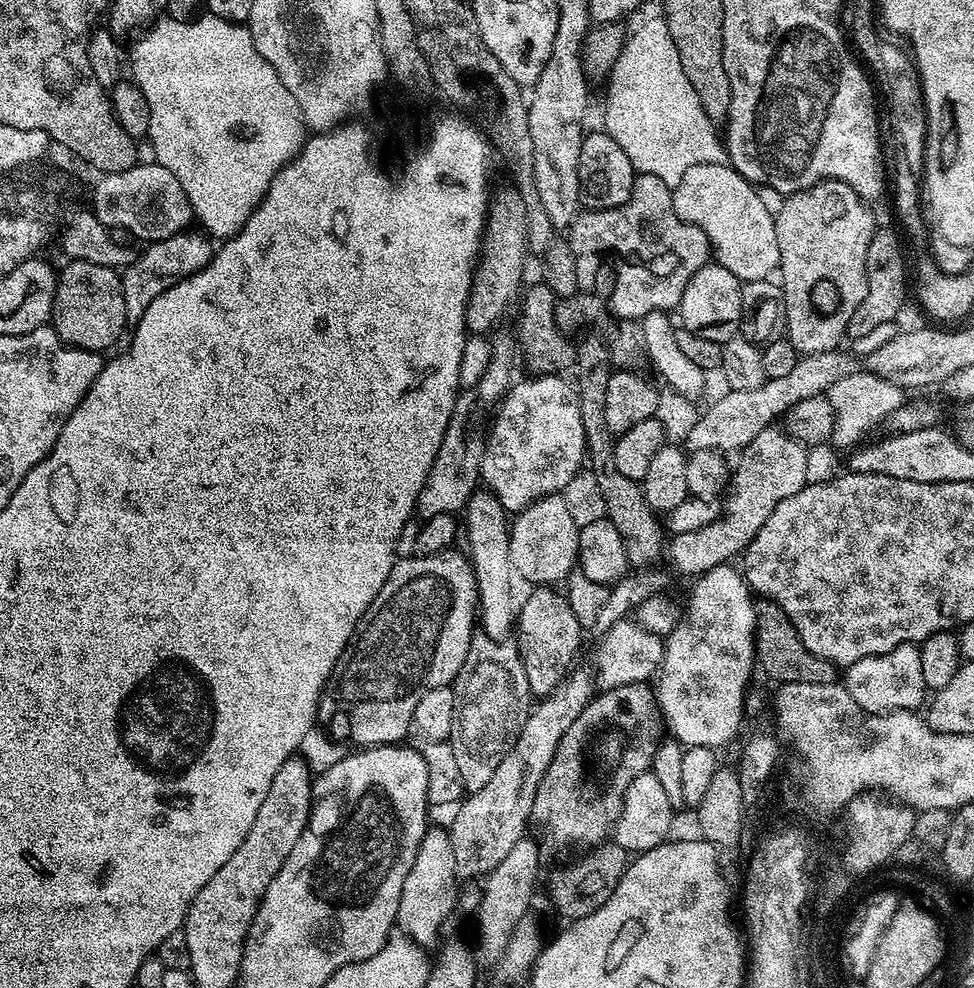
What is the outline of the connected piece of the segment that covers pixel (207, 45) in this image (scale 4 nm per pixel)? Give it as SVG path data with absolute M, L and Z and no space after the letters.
M211 14L191 20L160 18L144 34L132 48L130 76L150 106L147 139L152 140L155 163L178 178L195 219L204 223L203 231L209 237L234 236L260 205L273 178L304 145L306 125L298 102L282 86L282 78L274 74L274 66L258 54L254 38L243 23Z

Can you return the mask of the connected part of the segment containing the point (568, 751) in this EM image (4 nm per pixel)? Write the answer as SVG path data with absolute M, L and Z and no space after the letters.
M647 683L627 684L622 687L607 688L597 693L592 700L586 705L583 712L574 720L572 726L558 742L557 752L550 762L549 769L546 770L545 776L541 780L541 784L537 788L534 796L531 819L540 823L540 828L553 840L556 844L588 844L586 846L597 846L604 843L613 835L616 820L620 816L620 811L624 805L624 795L630 786L630 782L634 782L634 778L638 774L649 771L652 767L652 759L655 758L655 752L658 745L658 739L661 737L660 728L662 729L662 720L658 715L658 696L655 691L648 689Z

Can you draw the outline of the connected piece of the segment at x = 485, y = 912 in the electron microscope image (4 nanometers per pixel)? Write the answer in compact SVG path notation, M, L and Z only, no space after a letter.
M529 838L516 841L506 858L498 862L483 881L484 893L478 896L474 909L476 915L476 936L480 939L480 948L475 949L477 961L481 965L495 965L506 950L508 939L520 920L529 915L528 907L532 904L532 891L536 888L536 875L540 872L540 848Z

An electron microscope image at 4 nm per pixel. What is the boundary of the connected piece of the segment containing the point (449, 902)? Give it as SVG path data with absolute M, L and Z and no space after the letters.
M429 827L418 846L418 854L414 858L414 864L410 866L410 874L406 874L406 882L402 882L402 898L398 902L396 915L399 931L413 944L435 945L441 939L440 927L447 922L448 915L455 910L456 904L458 908L456 884L458 877L449 833L443 827Z

